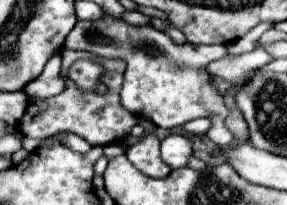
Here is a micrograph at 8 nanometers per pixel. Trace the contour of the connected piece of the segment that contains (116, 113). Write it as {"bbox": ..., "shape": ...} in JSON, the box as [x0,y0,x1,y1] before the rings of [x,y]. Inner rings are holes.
{"bbox":[19,49,137,147],"shape":[[[62,49],[62,76],[66,80],[66,88],[63,93],[50,97],[49,99],[37,99],[36,97],[27,97],[27,109],[19,123],[19,131],[27,137],[35,137],[35,139],[47,139],[51,135],[63,133],[63,131],[71,131],[79,137],[83,137],[91,147],[95,145],[111,145],[111,143],[119,143],[123,141],[131,127],[137,125],[137,117],[131,115],[129,111],[123,111],[121,103],[119,103],[119,89],[123,83],[123,71],[125,65],[123,61],[113,61],[113,59],[104,59],[96,57],[88,52],[73,51],[69,49]],[[79,59],[89,59],[93,62],[100,64],[105,68],[105,73],[100,78],[109,89],[109,93],[99,95],[99,93],[82,93],[76,84],[68,79],[67,73],[72,63]]]}

